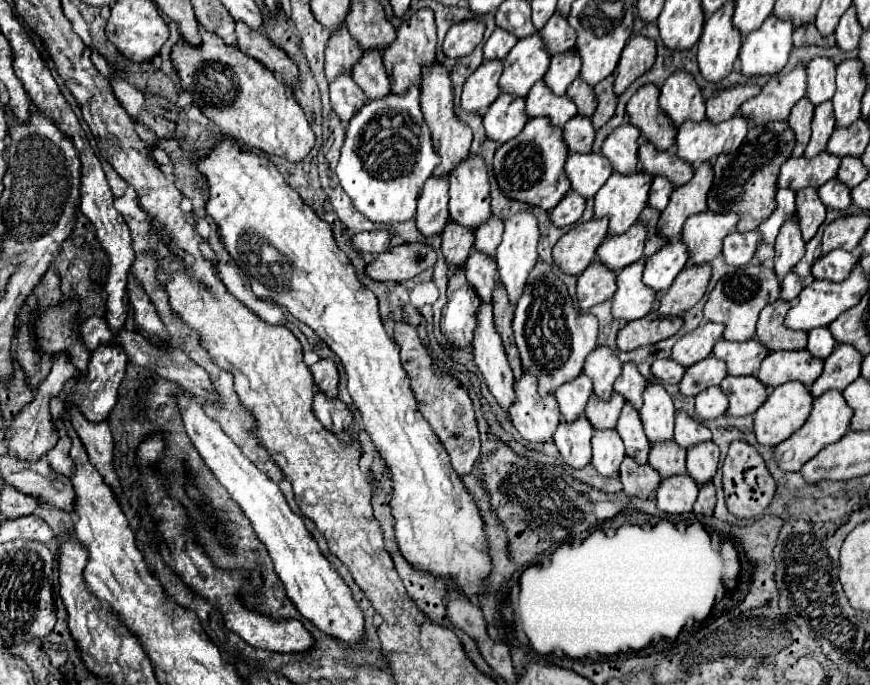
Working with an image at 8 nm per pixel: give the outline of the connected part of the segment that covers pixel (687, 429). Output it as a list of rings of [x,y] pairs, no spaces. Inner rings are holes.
[[[676,411],[674,441],[680,447],[688,449],[688,447],[692,447],[692,443],[704,443],[704,441],[710,441],[710,439],[712,439],[712,433],[702,421],[696,421],[686,411]]]

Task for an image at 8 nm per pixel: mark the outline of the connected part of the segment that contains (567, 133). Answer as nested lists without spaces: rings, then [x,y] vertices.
[[[576,115],[574,119],[566,121],[564,125],[564,139],[570,151],[578,151],[578,153],[588,153],[592,149],[596,131],[592,127],[590,117],[584,115]]]

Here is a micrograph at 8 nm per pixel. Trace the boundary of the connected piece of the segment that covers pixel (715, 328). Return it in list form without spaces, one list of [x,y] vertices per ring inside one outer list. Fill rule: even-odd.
[[[710,321],[702,323],[694,331],[686,333],[684,337],[678,339],[678,343],[674,345],[674,351],[672,351],[672,359],[682,363],[684,367],[690,367],[690,365],[702,361],[704,357],[708,357],[712,353],[712,347],[722,337],[722,333],[724,333],[722,323],[710,323]]]

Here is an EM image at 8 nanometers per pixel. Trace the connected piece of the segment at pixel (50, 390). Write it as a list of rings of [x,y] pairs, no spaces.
[[[60,351],[54,355],[54,363],[52,363],[52,371],[46,377],[46,381],[42,383],[42,387],[38,387],[34,399],[14,417],[14,421],[10,423],[8,431],[6,431],[6,439],[8,439],[8,451],[12,455],[16,455],[18,459],[30,459],[30,461],[38,461],[40,457],[44,457],[58,441],[58,433],[56,427],[52,423],[52,415],[50,415],[50,399],[58,397],[62,387],[66,385],[66,379],[72,379],[76,375],[76,367],[70,363],[70,357],[66,355],[66,351]]]

